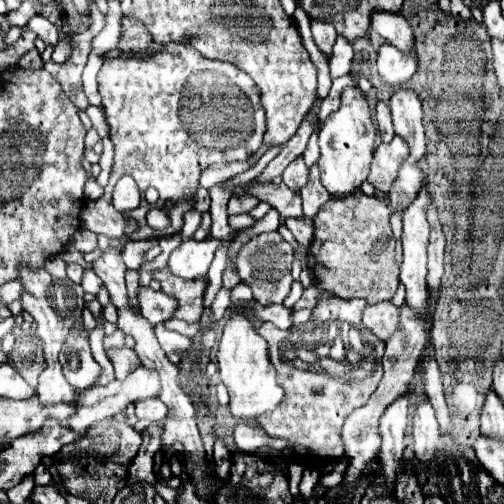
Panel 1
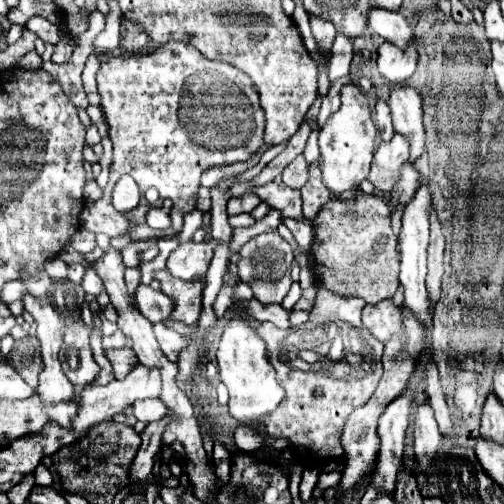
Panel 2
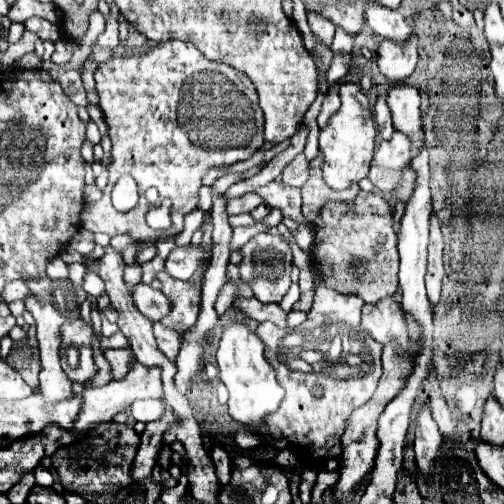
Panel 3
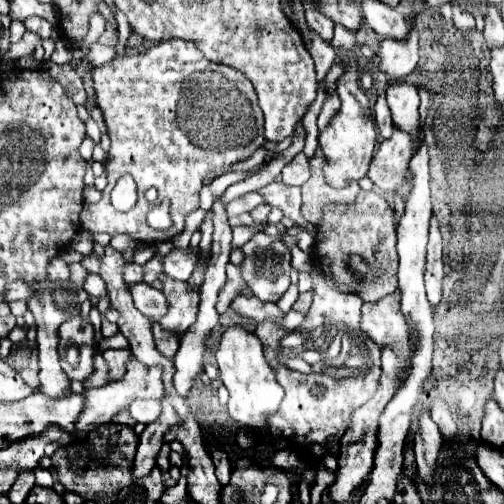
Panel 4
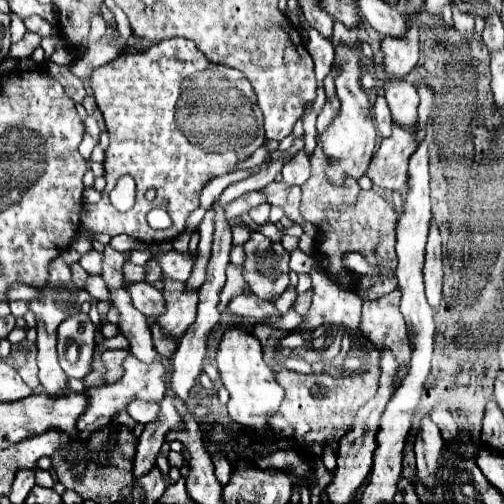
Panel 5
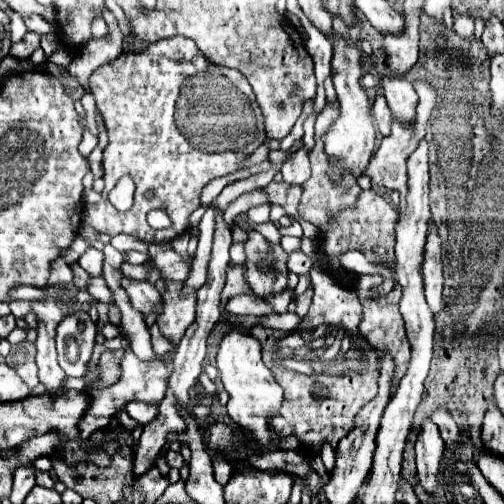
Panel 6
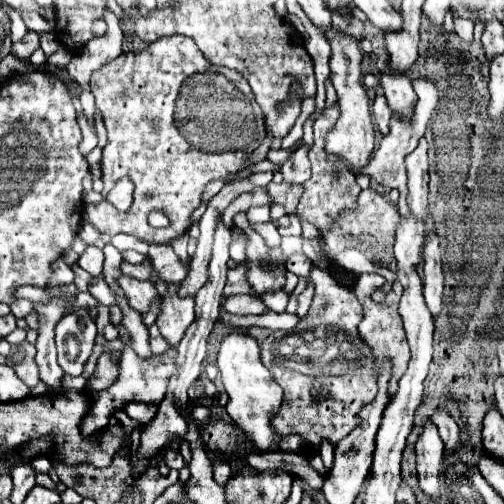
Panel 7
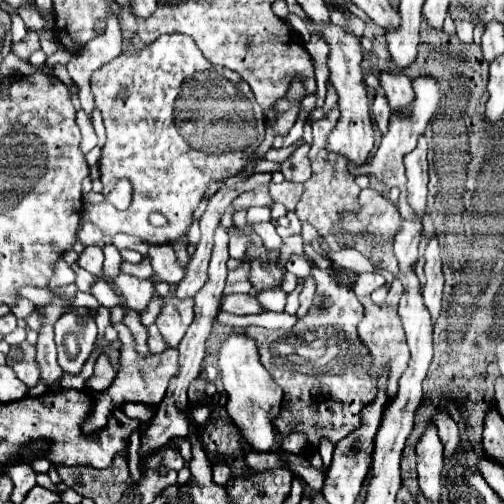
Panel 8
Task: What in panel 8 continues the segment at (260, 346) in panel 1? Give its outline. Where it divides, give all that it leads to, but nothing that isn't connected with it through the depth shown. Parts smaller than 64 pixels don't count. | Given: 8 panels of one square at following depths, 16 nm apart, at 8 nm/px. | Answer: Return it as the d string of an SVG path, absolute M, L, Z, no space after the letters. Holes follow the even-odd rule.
M244 334L228 336L218 352L218 370L222 374L222 384L228 394L226 410L234 424L242 430L246 442L260 452L268 452L274 446L276 432L272 428L272 420L280 412L282 404L282 388L274 382L272 374L262 366L258 346L252 338Z

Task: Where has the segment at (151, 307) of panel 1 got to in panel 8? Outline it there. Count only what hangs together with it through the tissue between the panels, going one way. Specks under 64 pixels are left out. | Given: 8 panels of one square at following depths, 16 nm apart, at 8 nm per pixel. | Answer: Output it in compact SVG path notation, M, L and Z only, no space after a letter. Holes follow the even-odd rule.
M128 274L116 276L114 288L122 294L126 304L138 312L144 312L148 308L148 302L156 296L156 290L152 288L150 280L140 280Z

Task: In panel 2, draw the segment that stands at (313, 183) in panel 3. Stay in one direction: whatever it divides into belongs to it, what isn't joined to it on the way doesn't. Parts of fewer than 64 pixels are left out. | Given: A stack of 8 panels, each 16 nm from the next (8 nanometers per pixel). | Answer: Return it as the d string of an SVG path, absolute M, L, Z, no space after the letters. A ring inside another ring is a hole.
M314 162L310 166L310 180L306 182L306 186L300 190L302 192L302 210L304 210L304 218L314 220L316 214L320 212L320 208L328 202L328 200L346 200L348 196L332 196L332 192L328 192L328 188L324 188L322 180L320 180L320 168L318 162Z

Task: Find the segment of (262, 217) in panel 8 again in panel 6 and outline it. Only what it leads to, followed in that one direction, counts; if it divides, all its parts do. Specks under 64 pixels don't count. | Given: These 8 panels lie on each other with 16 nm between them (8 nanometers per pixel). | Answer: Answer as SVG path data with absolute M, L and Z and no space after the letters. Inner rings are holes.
M270 204L252 208L252 210L248 212L248 216L250 216L252 222L268 222L268 214L270 214Z

